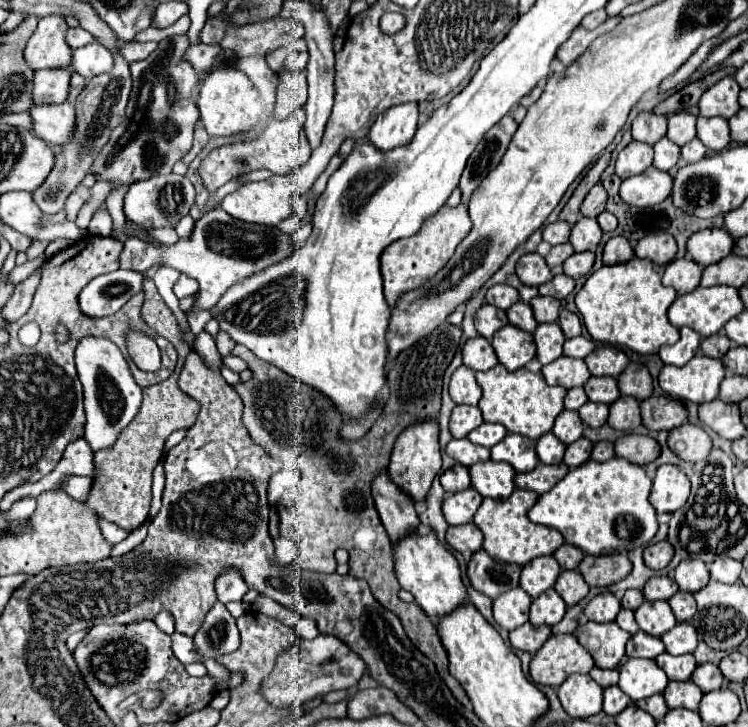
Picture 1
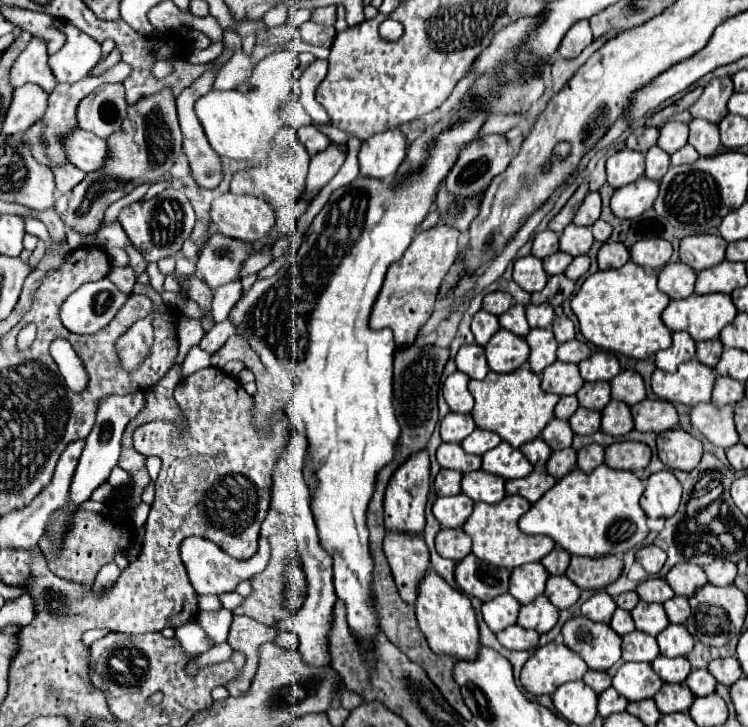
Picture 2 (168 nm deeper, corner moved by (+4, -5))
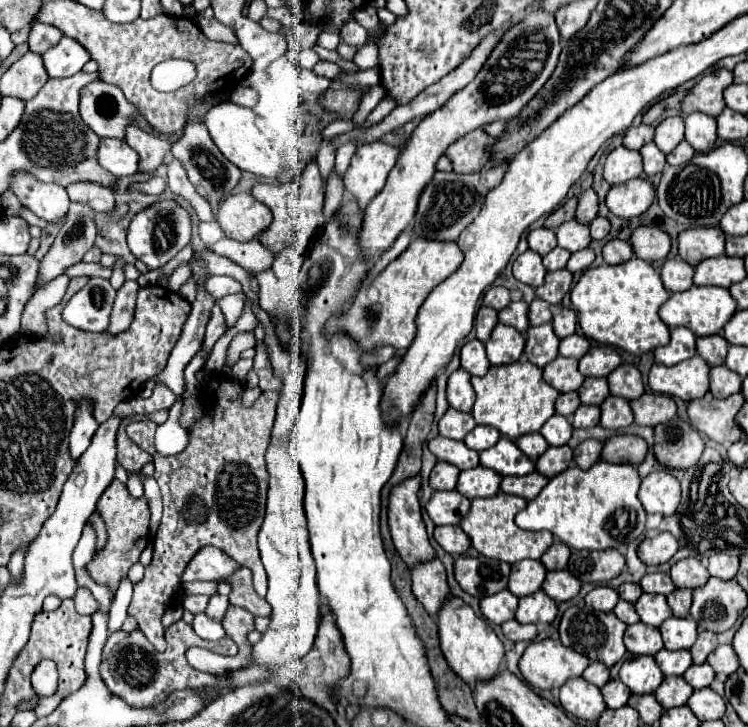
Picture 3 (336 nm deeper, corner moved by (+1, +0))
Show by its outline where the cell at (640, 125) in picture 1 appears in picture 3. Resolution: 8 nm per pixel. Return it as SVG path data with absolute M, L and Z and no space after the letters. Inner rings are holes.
M641 124L637 128L629 128L625 138L623 138L623 146L631 148L631 150L641 150L647 142L651 142L655 138L655 128Z

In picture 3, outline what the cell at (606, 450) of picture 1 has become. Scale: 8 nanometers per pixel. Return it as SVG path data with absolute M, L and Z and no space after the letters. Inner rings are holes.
M585 440L585 442L581 442L575 448L573 460L575 460L575 464L579 468L587 470L601 458L601 450L603 450L603 442L599 442L599 440Z

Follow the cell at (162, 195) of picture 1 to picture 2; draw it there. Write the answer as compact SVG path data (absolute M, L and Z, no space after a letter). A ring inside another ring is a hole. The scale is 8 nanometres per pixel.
M166 189L150 201L138 201L124 207L118 215L118 221L122 223L122 229L126 231L134 249L140 251L148 263L158 263L164 257L174 257L180 253L184 241L190 237L196 225L196 215L182 191Z

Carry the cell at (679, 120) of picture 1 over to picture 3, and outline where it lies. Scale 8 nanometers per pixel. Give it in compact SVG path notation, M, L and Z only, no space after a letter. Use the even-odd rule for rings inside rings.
M673 116L673 118L665 118L657 128L655 128L655 144L669 154L685 136L685 126L683 126L683 118L681 116Z

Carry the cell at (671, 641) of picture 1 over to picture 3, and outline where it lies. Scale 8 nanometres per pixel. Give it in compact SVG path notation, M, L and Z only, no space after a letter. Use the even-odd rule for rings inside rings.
M667 618L661 626L659 632L663 636L665 648L667 650L683 650L691 648L697 640L697 624L693 618Z

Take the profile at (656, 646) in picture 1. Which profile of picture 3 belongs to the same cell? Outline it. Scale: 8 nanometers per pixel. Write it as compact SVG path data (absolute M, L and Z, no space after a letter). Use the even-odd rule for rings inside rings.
M643 622L627 626L623 642L631 654L655 656L663 648L663 640L661 640L659 630L653 626L647 626Z

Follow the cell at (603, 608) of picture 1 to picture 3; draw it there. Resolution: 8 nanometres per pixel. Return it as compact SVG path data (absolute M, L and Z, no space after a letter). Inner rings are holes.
M597 586L585 596L585 602L599 612L611 612L615 608L615 604L619 602L619 596L609 586Z

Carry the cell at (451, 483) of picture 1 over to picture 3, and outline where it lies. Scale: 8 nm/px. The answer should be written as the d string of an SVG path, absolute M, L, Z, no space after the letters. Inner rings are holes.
M437 462L431 478L429 478L429 486L433 490L455 490L457 486L457 478L459 478L459 470L453 464L447 462Z

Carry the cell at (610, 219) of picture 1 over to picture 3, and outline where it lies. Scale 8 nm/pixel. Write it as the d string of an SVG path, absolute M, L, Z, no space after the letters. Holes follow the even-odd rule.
M597 216L597 218L589 224L589 228L591 228L591 236L593 236L593 240L601 240L601 238L605 238L605 236L609 234L611 224L609 224L609 220L607 220L607 218Z

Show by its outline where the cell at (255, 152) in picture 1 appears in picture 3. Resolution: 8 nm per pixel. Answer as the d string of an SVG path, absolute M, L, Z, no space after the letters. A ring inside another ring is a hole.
M313 158L305 170L301 178L295 178L293 182L283 182L283 184L265 184L259 182L253 186L251 194L263 202L271 212L273 212L273 222L271 226L261 234L261 244L269 246L275 254L279 254L285 246L293 246L297 248L301 254L305 254L309 250L309 244L313 242L315 234L321 230L321 226L325 224L325 216L323 216L323 182L317 170L317 160Z

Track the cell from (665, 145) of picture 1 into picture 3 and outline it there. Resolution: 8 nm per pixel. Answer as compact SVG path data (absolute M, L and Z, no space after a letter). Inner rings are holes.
M649 142L641 148L641 156L643 156L643 170L647 176L655 176L655 174L661 174L665 164L667 164L667 158L665 154L657 148L655 142Z

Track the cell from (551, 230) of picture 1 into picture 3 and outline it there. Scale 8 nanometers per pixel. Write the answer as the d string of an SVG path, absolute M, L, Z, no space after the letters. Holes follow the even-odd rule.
M537 228L537 230L531 230L529 232L529 248L541 256L549 254L555 246L557 246L557 240L555 240L555 230L549 230L549 228Z

